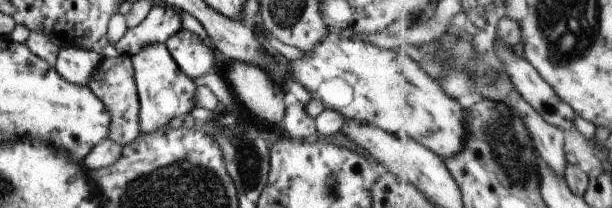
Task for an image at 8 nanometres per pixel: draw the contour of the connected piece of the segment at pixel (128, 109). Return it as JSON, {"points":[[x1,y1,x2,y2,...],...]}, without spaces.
{"points":[[118,55,114,58,103,58,87,86,110,111,111,122,108,138,118,143,118,145,124,146,132,143,140,133,140,105,131,56]]}

